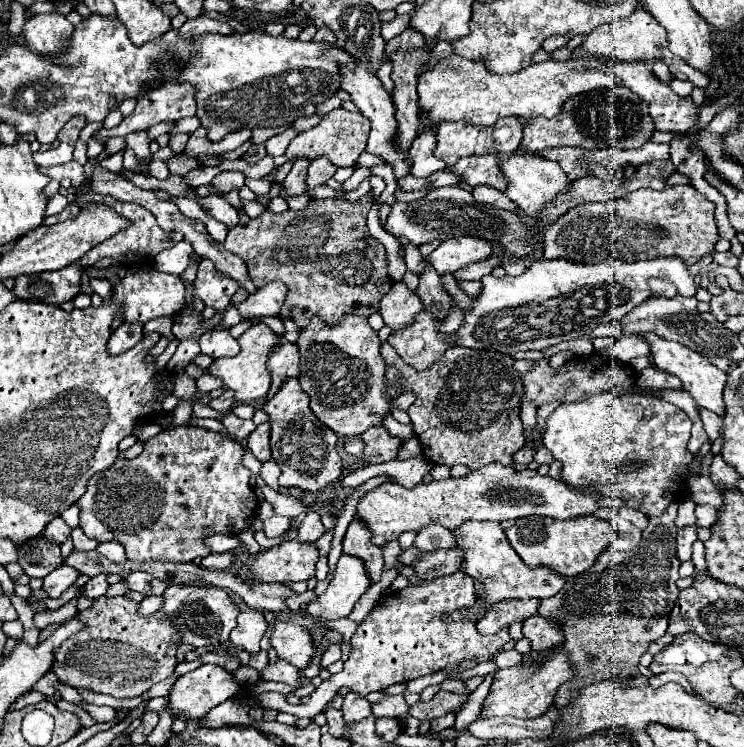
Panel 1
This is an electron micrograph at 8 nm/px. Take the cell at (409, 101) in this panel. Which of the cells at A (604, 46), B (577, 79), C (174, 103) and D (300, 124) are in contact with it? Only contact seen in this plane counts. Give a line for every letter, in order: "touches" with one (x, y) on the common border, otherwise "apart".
A: apart
B: touches (417, 98)
C: apart
D: apart

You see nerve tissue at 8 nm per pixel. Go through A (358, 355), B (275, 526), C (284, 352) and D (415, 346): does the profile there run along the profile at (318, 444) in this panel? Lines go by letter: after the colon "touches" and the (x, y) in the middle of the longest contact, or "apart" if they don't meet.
A: touches (314, 413)
B: apart
C: touches (282, 386)
D: apart

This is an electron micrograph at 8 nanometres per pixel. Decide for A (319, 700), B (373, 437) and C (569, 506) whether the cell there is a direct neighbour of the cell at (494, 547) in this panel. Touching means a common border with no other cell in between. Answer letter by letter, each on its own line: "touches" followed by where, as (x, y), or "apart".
A: touches (460, 608)
B: apart
C: touches (476, 520)

